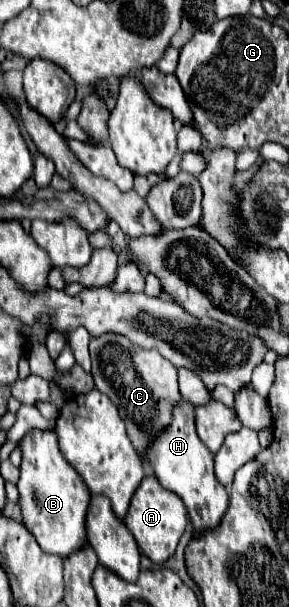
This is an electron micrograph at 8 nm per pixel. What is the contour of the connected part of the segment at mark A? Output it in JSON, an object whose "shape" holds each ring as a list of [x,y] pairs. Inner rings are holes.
{"shape":[[[145,477],[131,499],[125,525],[133,533],[143,555],[147,555],[153,563],[165,563],[175,553],[175,547],[187,527],[187,511],[173,491],[163,489],[155,477]]]}

